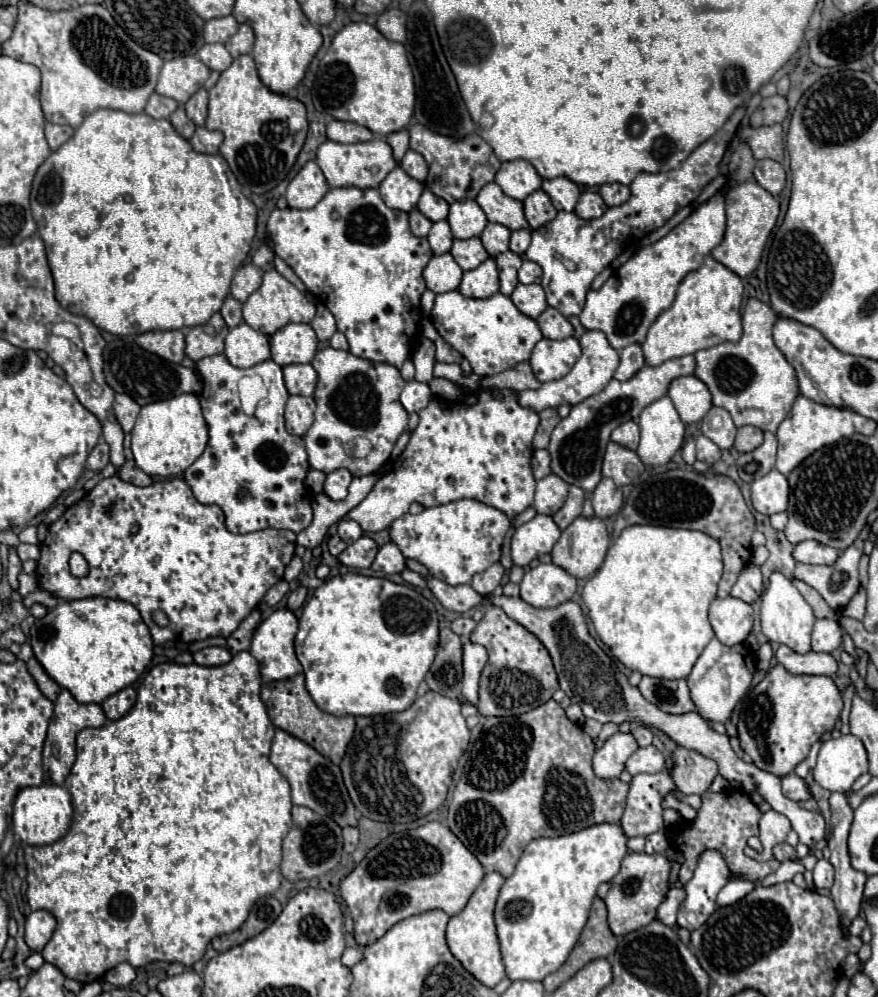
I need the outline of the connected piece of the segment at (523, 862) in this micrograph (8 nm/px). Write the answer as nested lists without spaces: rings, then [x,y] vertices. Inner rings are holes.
[[[610,823],[554,839],[534,839],[524,849],[494,909],[500,953],[510,981],[542,981],[564,965],[588,921],[598,885],[618,873],[626,851],[624,831]]]

